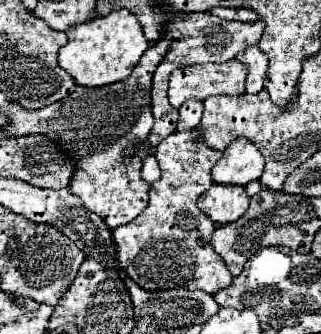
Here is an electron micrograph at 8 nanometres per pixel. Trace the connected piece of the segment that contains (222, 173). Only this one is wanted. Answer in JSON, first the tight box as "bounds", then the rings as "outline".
{"bounds":[211,139,263,187],"outline":[[[235,139],[211,169],[213,183],[241,185],[241,187],[261,179],[261,173],[263,173],[263,155],[247,139]]]}

